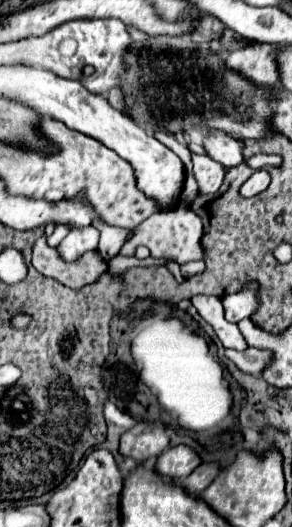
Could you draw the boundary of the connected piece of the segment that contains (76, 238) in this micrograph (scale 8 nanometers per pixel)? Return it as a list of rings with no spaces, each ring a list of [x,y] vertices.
[[[82,226],[82,230],[70,230],[68,236],[58,246],[62,258],[66,260],[76,260],[86,250],[92,248],[98,248],[98,230],[94,226]]]

